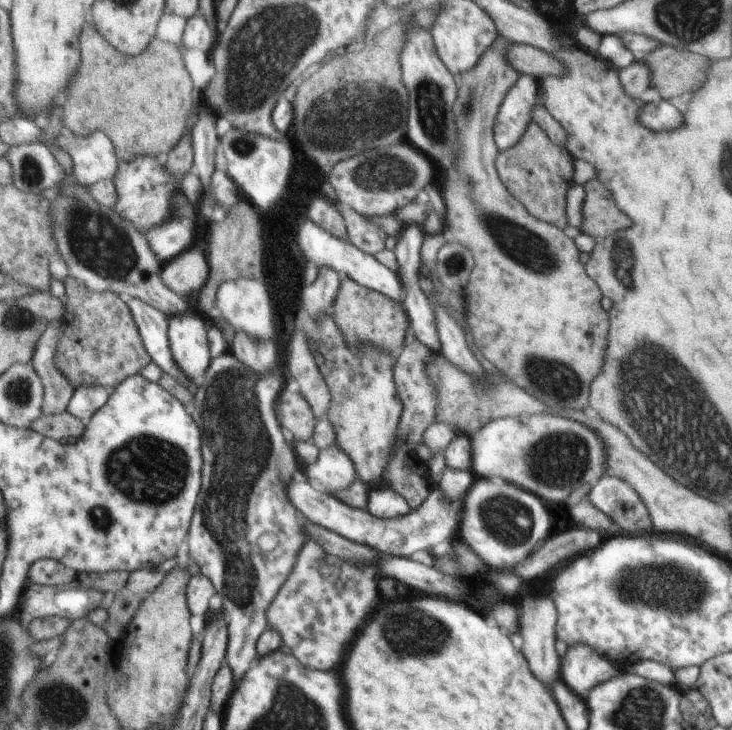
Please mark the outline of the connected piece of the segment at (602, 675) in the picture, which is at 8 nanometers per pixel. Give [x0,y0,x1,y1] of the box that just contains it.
[560,643,620,700]

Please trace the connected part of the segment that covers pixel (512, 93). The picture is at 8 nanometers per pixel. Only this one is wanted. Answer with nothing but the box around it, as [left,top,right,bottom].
[493,74,539,152]

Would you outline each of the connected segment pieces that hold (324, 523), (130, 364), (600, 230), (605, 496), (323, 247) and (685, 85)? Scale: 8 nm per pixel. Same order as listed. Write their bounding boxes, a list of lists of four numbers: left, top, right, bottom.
[[287,474,464,565],[57,275,153,389],[580,179,632,241],[586,475,654,532],[298,220,403,302],[636,46,706,98]]

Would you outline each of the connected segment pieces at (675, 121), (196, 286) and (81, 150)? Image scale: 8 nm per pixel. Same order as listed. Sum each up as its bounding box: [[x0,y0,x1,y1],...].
[[640,100,684,130],[164,242,211,297],[56,128,122,187]]

